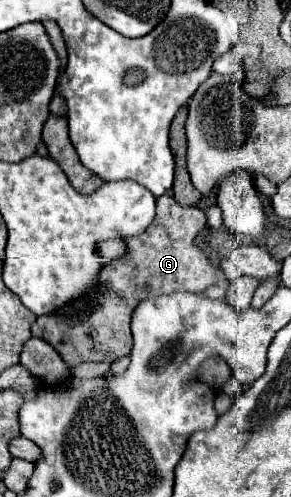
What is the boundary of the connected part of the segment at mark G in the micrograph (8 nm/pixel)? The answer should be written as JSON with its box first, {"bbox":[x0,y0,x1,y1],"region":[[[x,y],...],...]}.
{"bbox":[32,194,226,368],"region":[[[170,194],[156,198],[156,218],[140,236],[126,238],[128,252],[122,260],[102,268],[102,288],[78,302],[70,302],[50,316],[36,318],[32,336],[46,340],[56,348],[68,368],[82,362],[114,362],[132,350],[130,316],[138,302],[150,296],[170,294],[174,290],[202,292],[208,286],[226,280],[208,258],[194,246],[196,234],[206,226],[206,214],[200,208],[182,208]]]}

